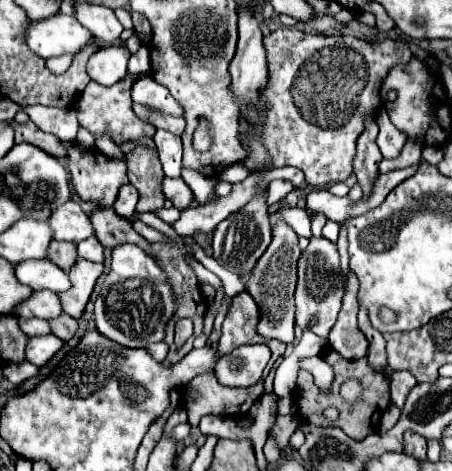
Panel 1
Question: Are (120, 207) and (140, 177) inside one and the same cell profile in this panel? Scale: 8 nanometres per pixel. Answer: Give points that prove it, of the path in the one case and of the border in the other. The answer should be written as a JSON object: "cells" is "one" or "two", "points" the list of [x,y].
{"cells":"two","points":[[130,184],[133,184],[133,187],[135,187],[135,189],[137,189],[138,191],[139,200],[136,206],[136,211]]}

